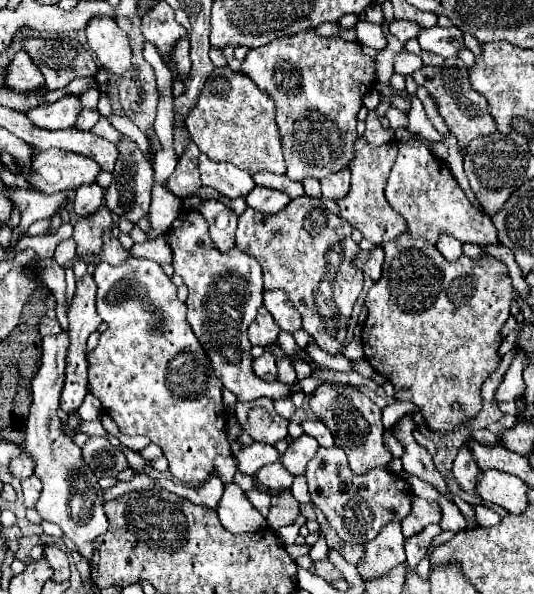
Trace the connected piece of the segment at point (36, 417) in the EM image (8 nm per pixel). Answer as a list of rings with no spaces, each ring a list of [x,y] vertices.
[[[62,329],[58,335],[48,335],[42,339],[42,365],[34,377],[32,385],[32,407],[26,425],[26,443],[24,449],[34,457],[34,475],[42,481],[44,489],[36,503],[36,511],[44,521],[60,525],[62,533],[70,537],[78,551],[90,561],[92,557],[92,541],[106,533],[108,517],[104,513],[104,489],[98,485],[98,477],[86,469],[82,461],[82,451],[70,441],[70,437],[62,429],[62,421],[58,417],[60,395],[64,385],[64,369],[66,369],[66,353],[70,347],[68,331]]]

